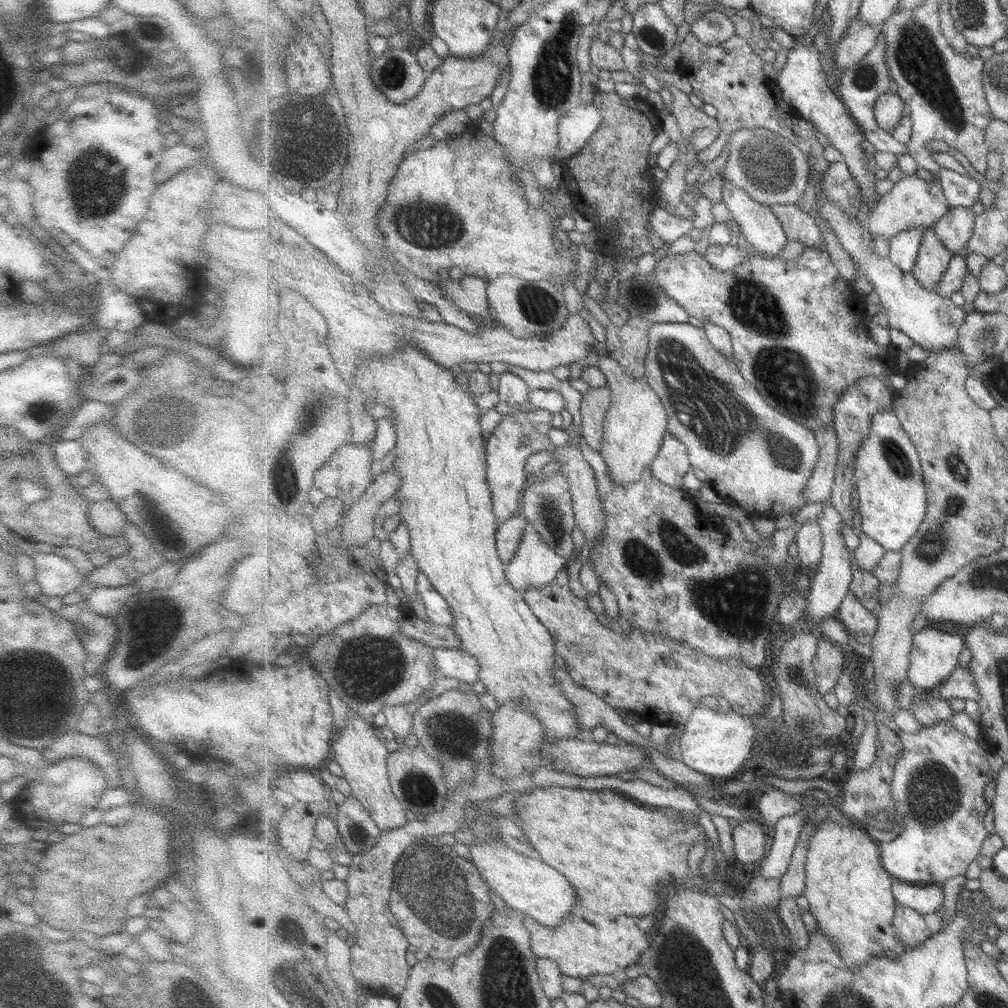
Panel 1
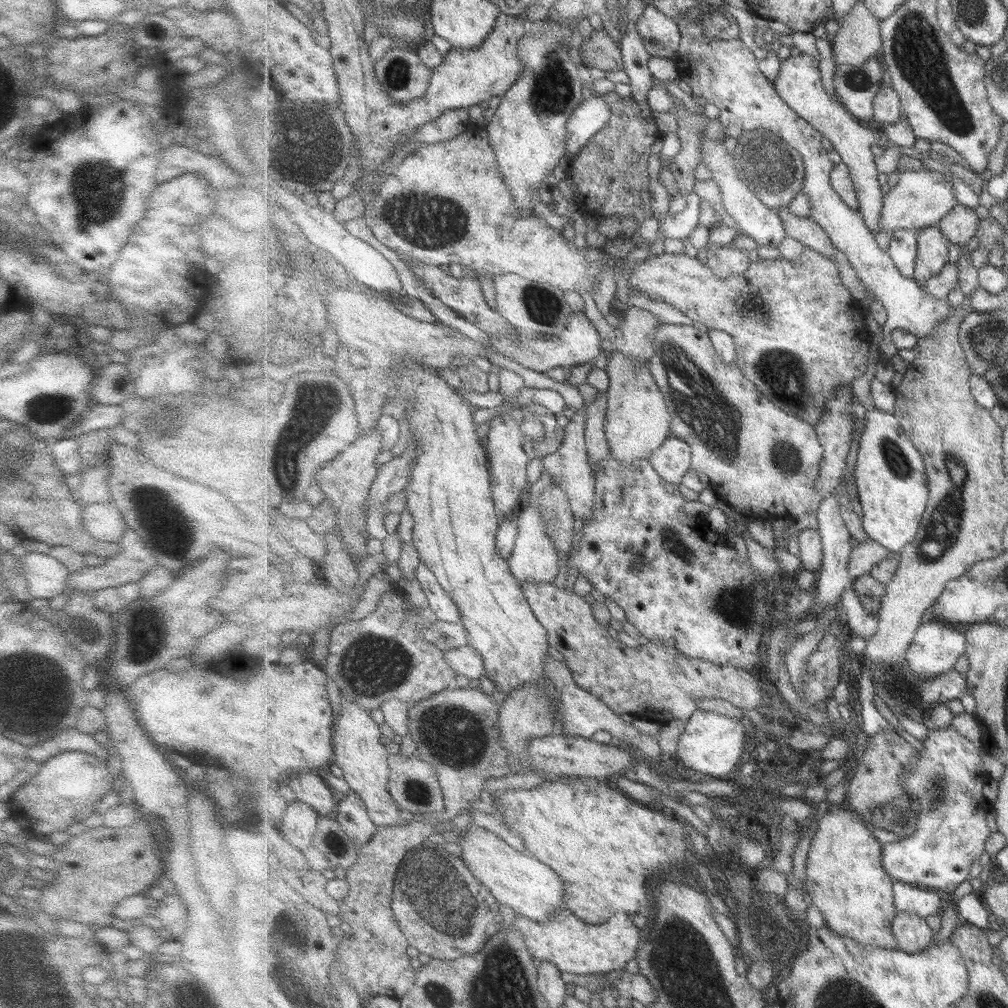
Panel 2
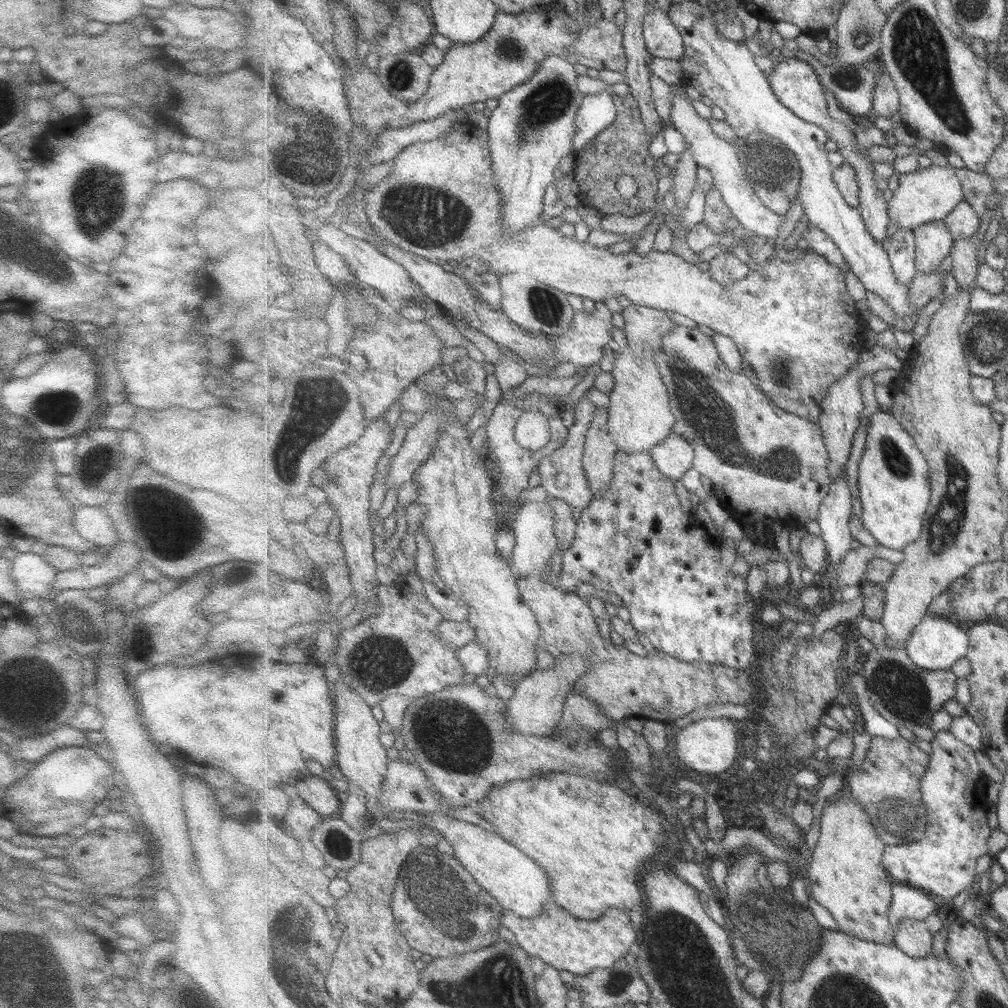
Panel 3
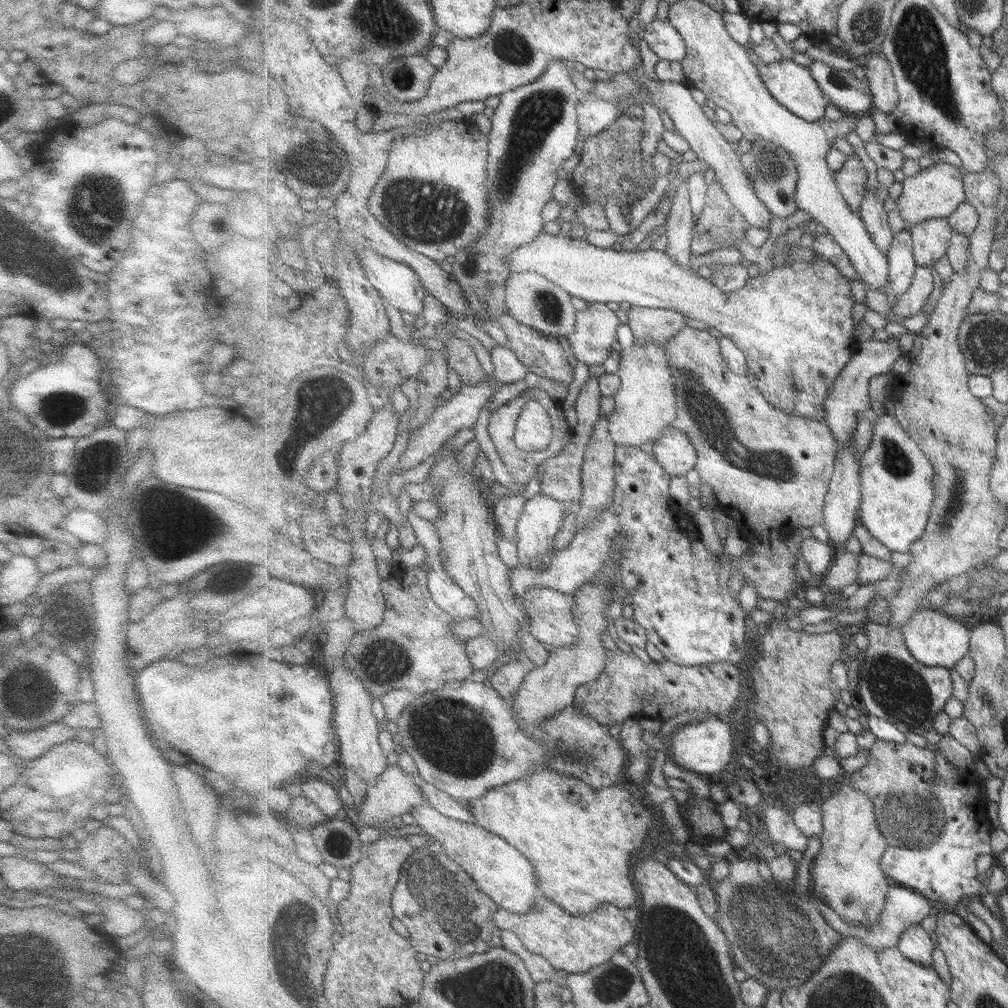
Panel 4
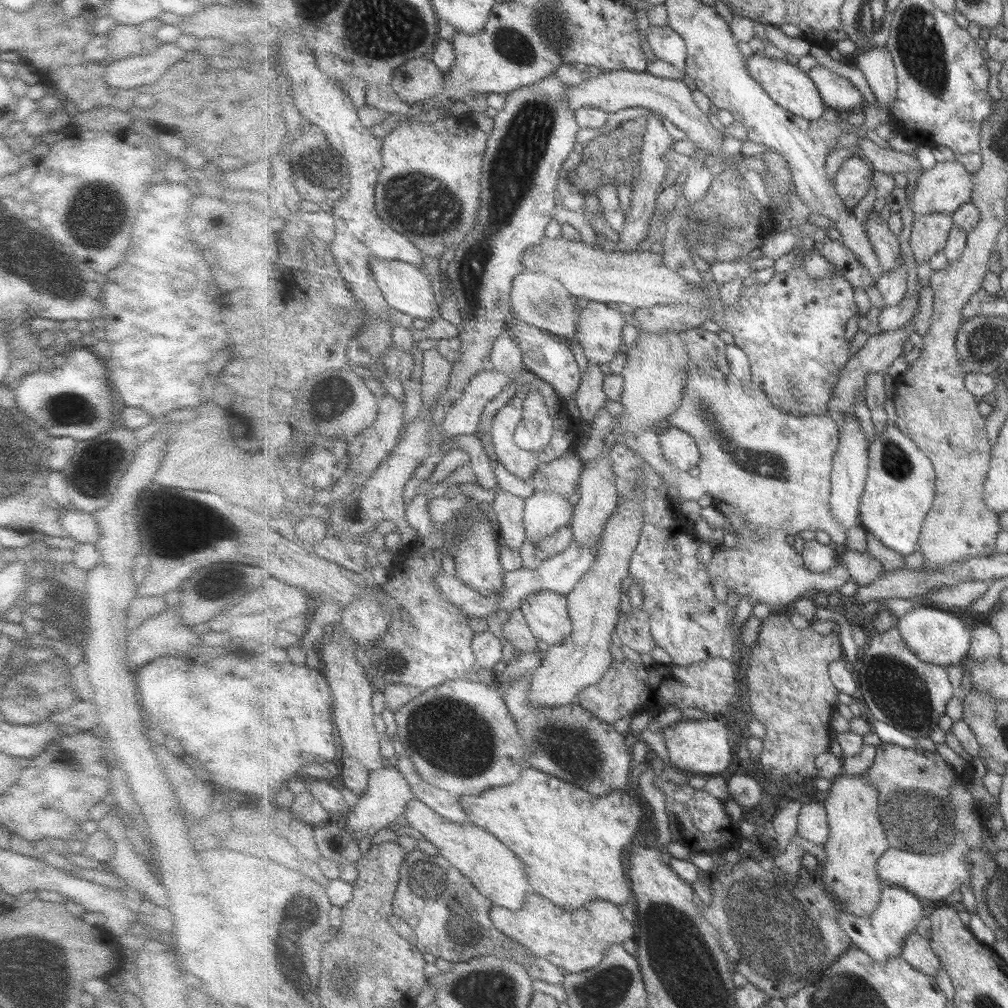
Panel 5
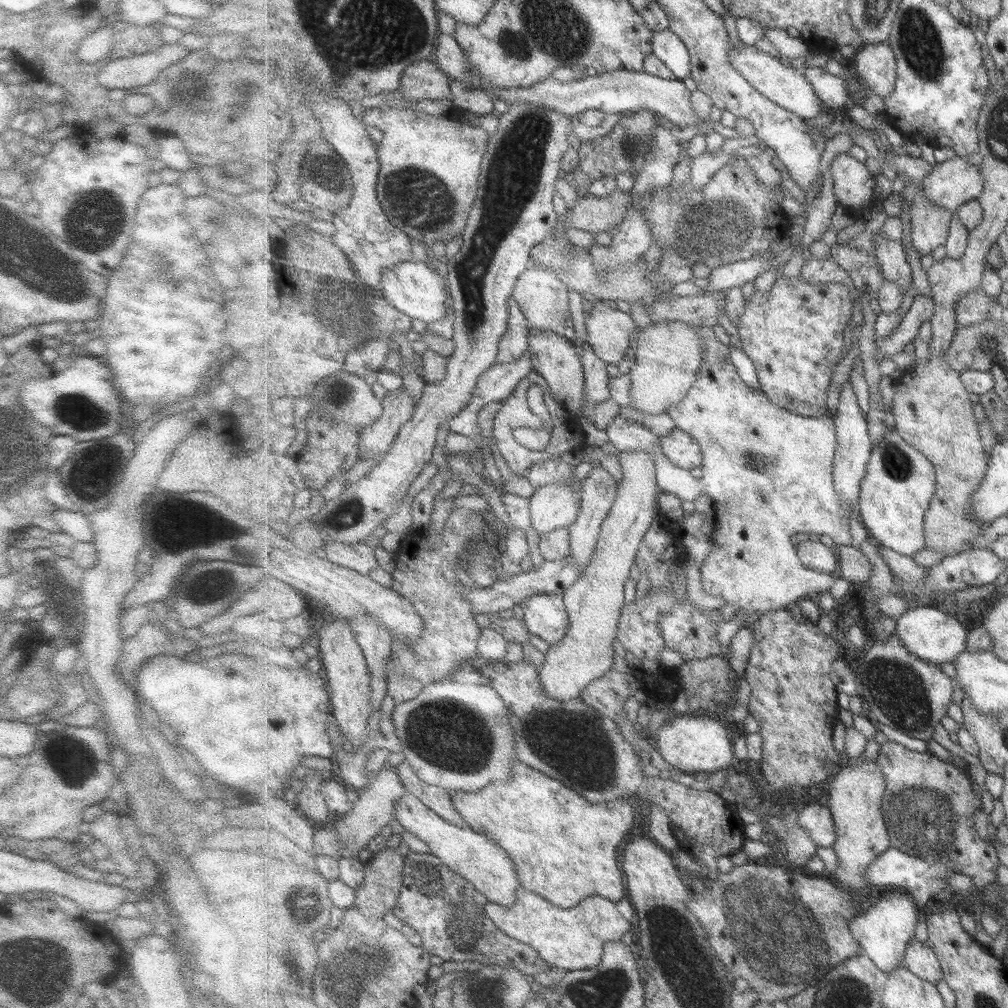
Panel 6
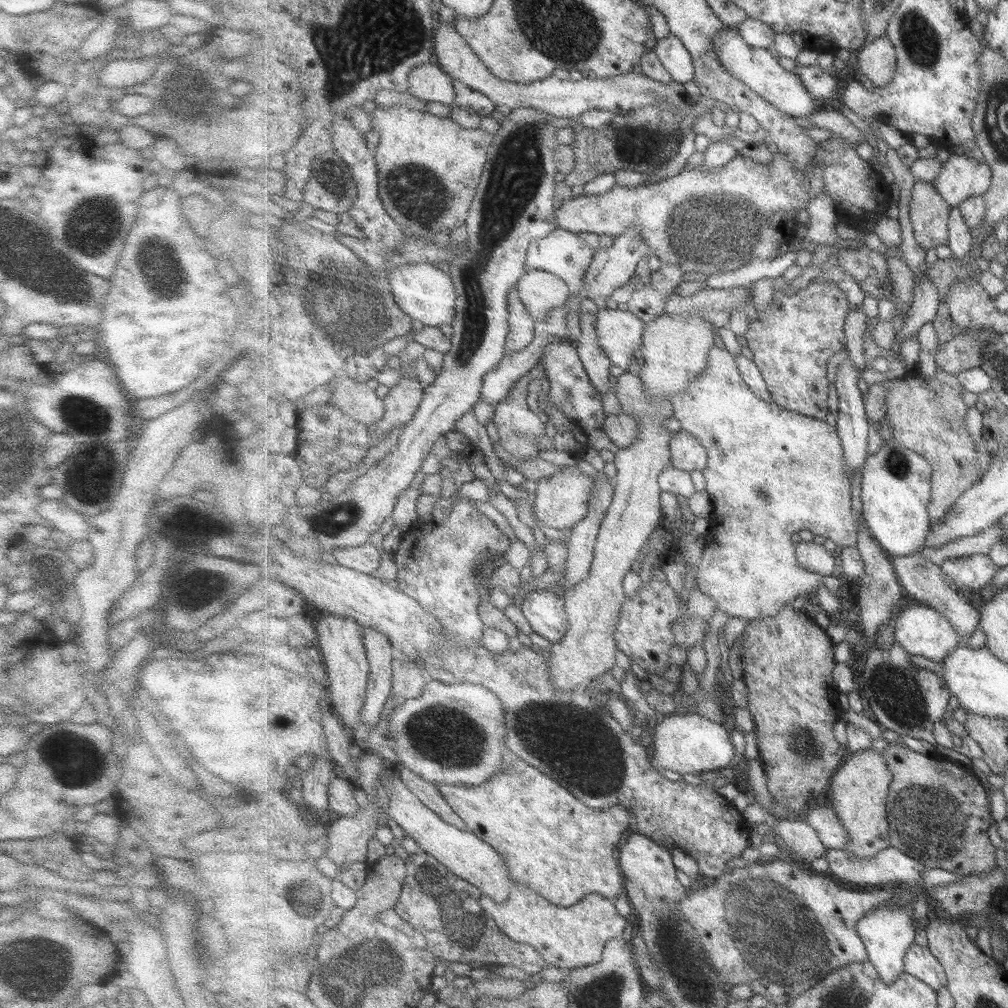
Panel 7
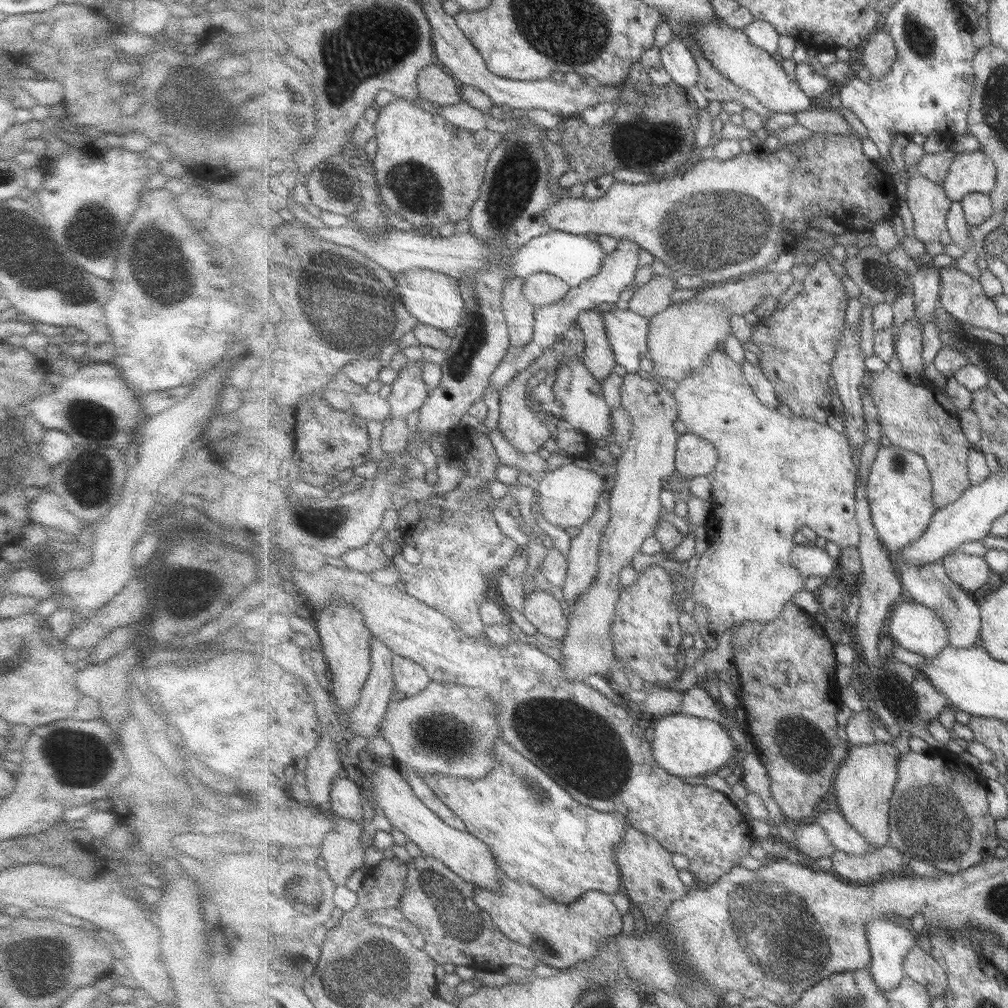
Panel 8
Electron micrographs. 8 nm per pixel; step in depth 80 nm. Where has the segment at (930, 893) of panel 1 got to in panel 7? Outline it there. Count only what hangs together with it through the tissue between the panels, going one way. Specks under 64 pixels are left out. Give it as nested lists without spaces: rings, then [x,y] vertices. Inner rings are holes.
[[[897,903],[874,910],[858,922],[857,930],[866,943],[867,958],[874,964],[885,984],[897,982],[904,973],[907,952],[915,944],[915,928],[917,926],[911,909],[898,906]]]

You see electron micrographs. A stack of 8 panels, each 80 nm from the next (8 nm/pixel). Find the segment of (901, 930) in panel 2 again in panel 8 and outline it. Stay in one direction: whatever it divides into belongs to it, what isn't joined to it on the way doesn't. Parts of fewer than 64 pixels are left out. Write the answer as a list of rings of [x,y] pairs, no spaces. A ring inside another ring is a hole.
[[[919,945],[910,950],[904,962],[904,969],[906,976],[922,984],[933,1000],[939,996],[944,997],[947,989],[950,988],[946,969],[931,953],[923,950]]]

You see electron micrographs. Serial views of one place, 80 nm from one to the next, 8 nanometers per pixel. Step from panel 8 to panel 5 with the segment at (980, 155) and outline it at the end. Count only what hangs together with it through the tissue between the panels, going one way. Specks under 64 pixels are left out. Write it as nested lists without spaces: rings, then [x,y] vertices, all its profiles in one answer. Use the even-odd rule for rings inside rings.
[[[959,161],[938,162],[935,166],[925,169],[917,179],[907,204],[915,214],[951,214],[953,215],[961,206],[971,203],[973,194],[973,173]]]

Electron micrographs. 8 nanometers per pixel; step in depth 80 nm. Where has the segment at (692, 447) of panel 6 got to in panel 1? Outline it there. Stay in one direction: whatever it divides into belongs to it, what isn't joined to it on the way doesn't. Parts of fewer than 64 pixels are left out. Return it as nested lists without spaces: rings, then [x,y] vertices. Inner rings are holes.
[[[670,432],[664,438],[662,448],[659,449],[654,461],[650,464],[654,476],[677,489],[684,487],[686,474],[692,469],[688,448]]]

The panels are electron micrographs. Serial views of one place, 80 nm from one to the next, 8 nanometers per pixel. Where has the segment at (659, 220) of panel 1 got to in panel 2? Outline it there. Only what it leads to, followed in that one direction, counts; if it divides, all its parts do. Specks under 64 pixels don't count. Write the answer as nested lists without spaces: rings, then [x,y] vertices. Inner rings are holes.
[[[691,193],[686,199],[688,205],[684,211],[670,218],[666,217],[664,222],[659,222],[661,235],[665,238],[686,240],[699,226],[702,199],[695,193]]]

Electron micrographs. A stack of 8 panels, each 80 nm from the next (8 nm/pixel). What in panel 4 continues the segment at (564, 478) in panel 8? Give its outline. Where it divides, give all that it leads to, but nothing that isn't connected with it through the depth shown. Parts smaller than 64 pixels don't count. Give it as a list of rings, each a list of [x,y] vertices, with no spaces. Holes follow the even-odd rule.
[[[543,493],[528,499],[517,523],[520,566],[539,567],[541,558],[553,551],[555,537],[564,524],[567,506]]]

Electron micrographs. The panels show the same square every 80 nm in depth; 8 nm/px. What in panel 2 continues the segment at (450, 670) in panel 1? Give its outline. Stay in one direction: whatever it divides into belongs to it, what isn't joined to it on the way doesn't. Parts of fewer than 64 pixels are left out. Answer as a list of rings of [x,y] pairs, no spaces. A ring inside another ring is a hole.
[[[468,644],[455,650],[444,651],[444,655],[463,682],[485,675],[483,655]]]

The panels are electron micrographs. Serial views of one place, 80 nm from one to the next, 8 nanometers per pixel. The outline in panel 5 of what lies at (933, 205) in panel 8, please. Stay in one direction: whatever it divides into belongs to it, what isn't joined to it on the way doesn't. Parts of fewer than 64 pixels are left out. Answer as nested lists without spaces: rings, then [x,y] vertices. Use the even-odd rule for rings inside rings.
[[[915,214],[910,247],[918,264],[929,262],[939,251],[946,249],[948,238],[954,229],[951,214]]]

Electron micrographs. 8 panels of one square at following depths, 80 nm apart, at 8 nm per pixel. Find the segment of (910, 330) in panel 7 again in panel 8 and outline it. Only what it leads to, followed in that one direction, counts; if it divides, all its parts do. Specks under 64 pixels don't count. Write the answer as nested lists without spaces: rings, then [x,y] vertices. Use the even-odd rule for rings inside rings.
[[[923,267],[911,277],[911,280],[917,318],[925,326],[931,325],[940,303],[942,281],[939,269]]]

